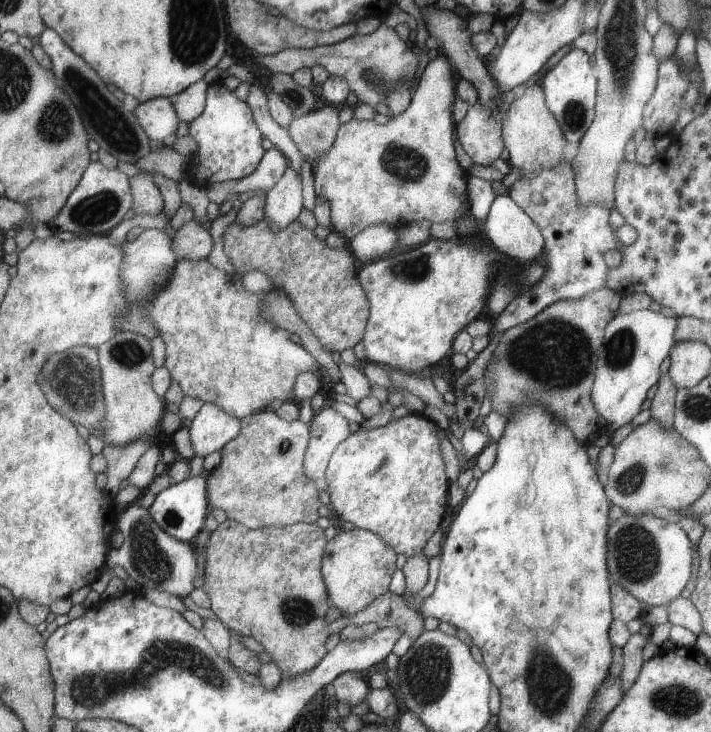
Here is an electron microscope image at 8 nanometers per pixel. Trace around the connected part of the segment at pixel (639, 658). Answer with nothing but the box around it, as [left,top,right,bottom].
[619,633,647,694]

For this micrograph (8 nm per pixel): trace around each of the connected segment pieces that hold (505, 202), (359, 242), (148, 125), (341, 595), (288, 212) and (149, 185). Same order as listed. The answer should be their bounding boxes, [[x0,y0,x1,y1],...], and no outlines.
[[484,194,544,263],[347,222,398,263],[133,97,181,144],[322,527,396,616],[265,166,302,230],[131,173,164,216]]

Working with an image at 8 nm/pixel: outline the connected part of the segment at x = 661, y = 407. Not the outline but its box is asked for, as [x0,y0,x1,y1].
[650,371,676,430]

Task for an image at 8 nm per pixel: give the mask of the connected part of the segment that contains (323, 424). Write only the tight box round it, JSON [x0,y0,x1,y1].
[305,405,350,491]

